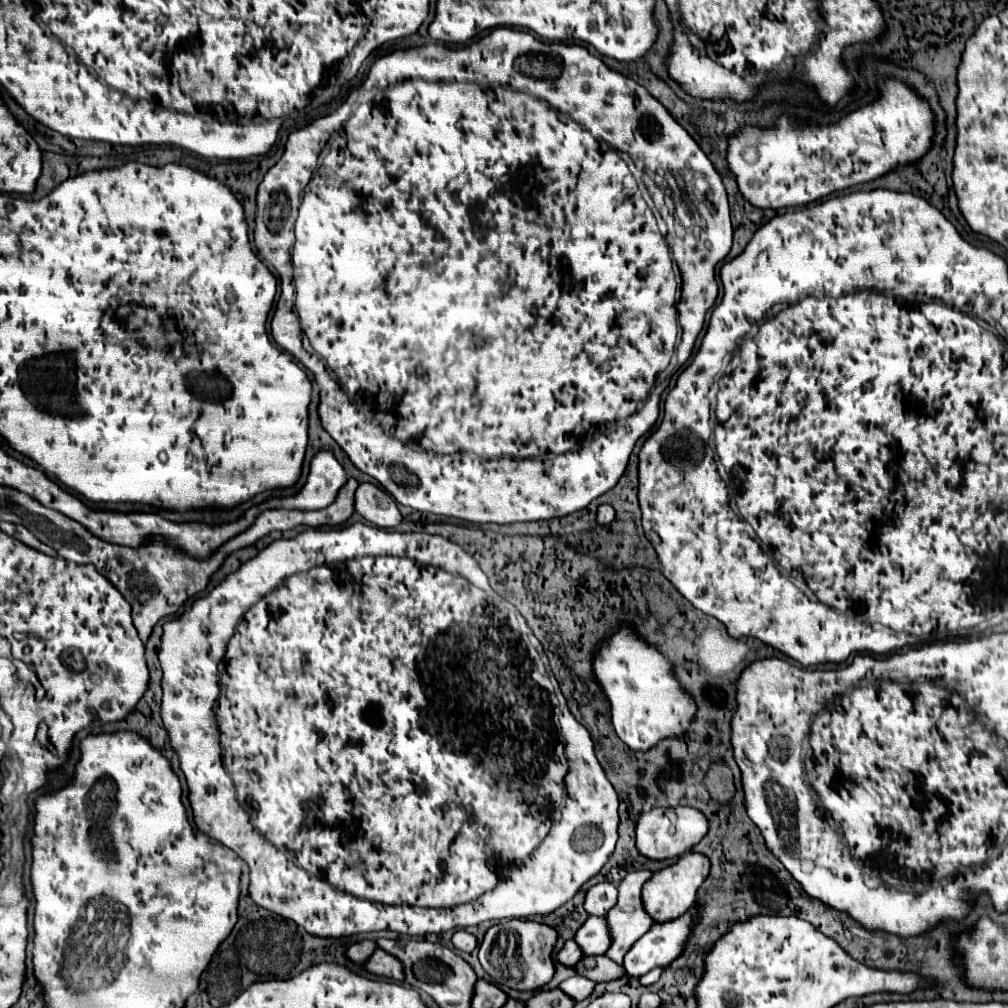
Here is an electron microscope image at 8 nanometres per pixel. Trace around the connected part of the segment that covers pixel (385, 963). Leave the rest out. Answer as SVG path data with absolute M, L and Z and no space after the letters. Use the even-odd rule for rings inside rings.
M377 948L373 952L373 956L367 960L365 968L377 976L385 976L385 978L391 978L391 980L397 980L397 982L403 982L405 976L403 976L403 964L399 964L399 960L387 952L383 952L381 948Z

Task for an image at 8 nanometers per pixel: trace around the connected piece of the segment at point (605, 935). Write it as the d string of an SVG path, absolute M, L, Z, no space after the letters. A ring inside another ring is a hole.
M589 916L587 922L577 930L575 942L581 946L585 956L605 954L611 946L611 932L607 932L607 918Z

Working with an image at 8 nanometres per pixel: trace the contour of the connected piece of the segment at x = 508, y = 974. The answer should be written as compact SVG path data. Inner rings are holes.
M503 920L491 926L479 946L479 962L495 984L513 990L539 990L547 986L555 974L553 950L557 932L537 920Z

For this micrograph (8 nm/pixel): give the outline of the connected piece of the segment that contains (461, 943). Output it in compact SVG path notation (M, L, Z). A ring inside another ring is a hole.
M459 930L453 934L453 946L463 952L473 952L477 946L477 938L465 930Z

